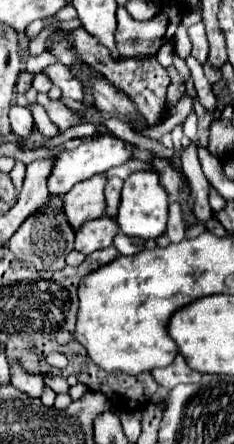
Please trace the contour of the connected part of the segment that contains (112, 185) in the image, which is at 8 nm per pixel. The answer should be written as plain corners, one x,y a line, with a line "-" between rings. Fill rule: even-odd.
110,178
106,184
106,212
108,216
116,216
118,204
120,204
120,190
122,190
122,180
120,178

